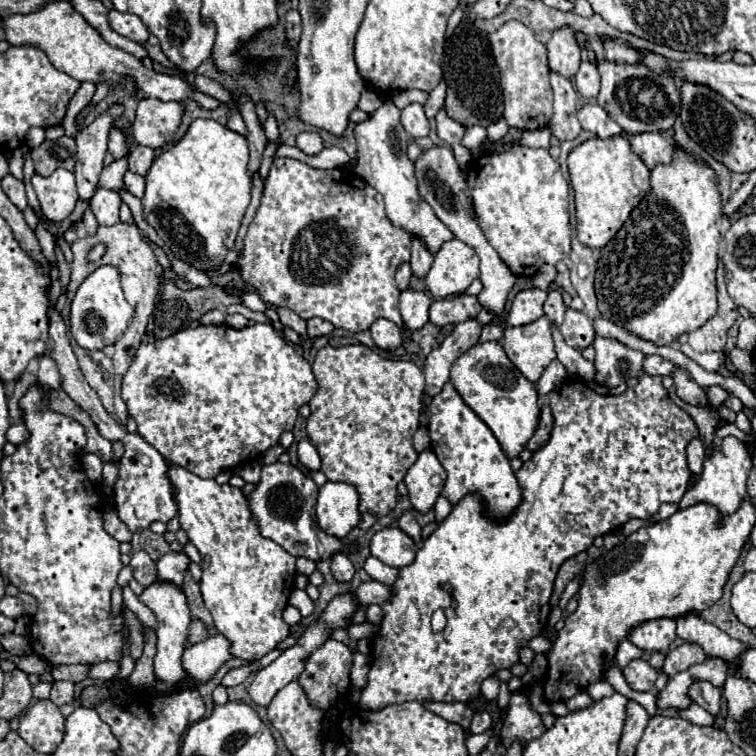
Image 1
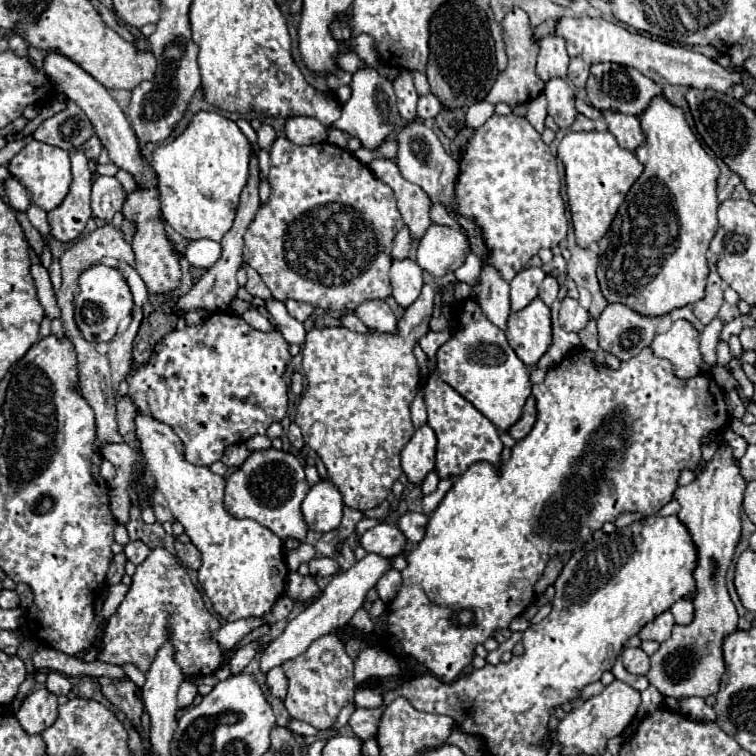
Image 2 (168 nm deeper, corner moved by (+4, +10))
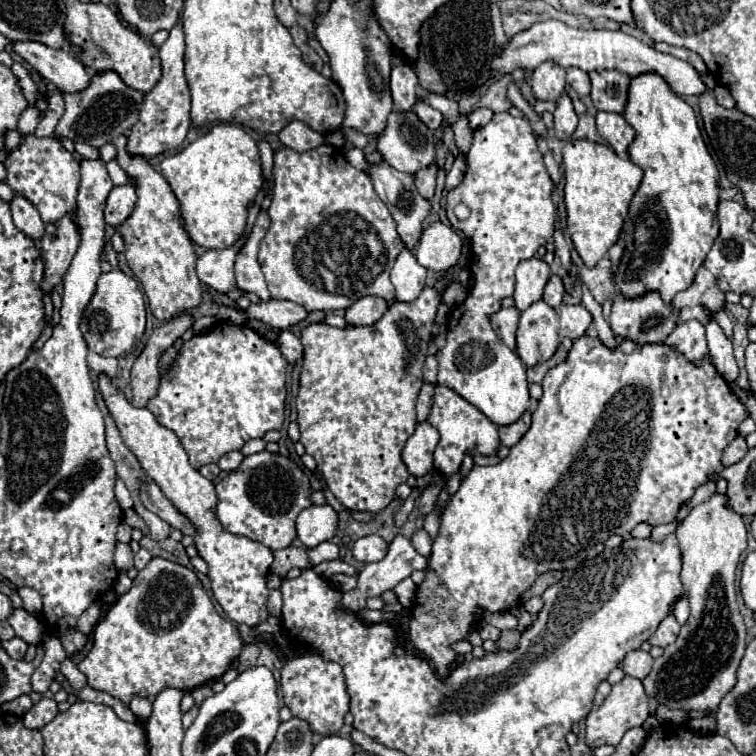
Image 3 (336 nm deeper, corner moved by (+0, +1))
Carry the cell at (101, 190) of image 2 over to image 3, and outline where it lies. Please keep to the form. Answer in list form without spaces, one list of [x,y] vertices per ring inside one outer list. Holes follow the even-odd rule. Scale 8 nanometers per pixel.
[[[131,183],[113,187],[105,201],[105,223],[111,227],[119,227],[133,213],[135,201],[137,195]]]

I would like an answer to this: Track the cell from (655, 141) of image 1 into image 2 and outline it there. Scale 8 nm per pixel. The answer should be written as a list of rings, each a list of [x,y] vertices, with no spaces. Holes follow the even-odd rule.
[[[605,110],[603,118],[607,122],[609,132],[617,138],[617,142],[619,142],[621,148],[635,150],[637,146],[641,146],[645,142],[645,134],[643,134],[643,130],[639,126],[639,118],[637,116]]]

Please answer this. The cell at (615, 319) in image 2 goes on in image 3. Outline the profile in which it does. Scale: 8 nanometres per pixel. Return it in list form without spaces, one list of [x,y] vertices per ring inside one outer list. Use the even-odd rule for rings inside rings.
[[[651,293],[651,295],[643,295],[643,299],[623,299],[617,297],[611,309],[611,317],[609,317],[609,325],[611,331],[617,339],[629,339],[637,345],[649,345],[649,343],[663,343],[663,339],[667,339],[667,335],[675,329],[677,321],[677,313],[665,305],[659,295]]]

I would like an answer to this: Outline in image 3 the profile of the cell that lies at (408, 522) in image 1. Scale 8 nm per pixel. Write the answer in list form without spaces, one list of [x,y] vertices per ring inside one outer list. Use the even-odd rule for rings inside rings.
[[[425,529],[415,531],[413,537],[411,537],[411,543],[413,543],[415,551],[419,551],[419,555],[427,557],[431,553],[431,537],[429,537],[429,533]]]

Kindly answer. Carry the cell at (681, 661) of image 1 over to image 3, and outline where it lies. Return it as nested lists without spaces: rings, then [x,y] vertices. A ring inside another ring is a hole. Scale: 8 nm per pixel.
[[[713,493],[707,501],[693,507],[689,515],[677,525],[677,539],[683,553],[681,581],[691,605],[691,617],[681,627],[677,641],[671,647],[665,647],[663,655],[655,659],[651,673],[643,679],[643,687],[647,695],[655,697],[657,703],[667,705],[669,709],[715,711],[721,699],[735,685],[735,671],[745,651],[745,623],[737,609],[737,595],[733,583],[739,557],[747,547],[747,529],[743,517],[729,507],[727,493]]]

